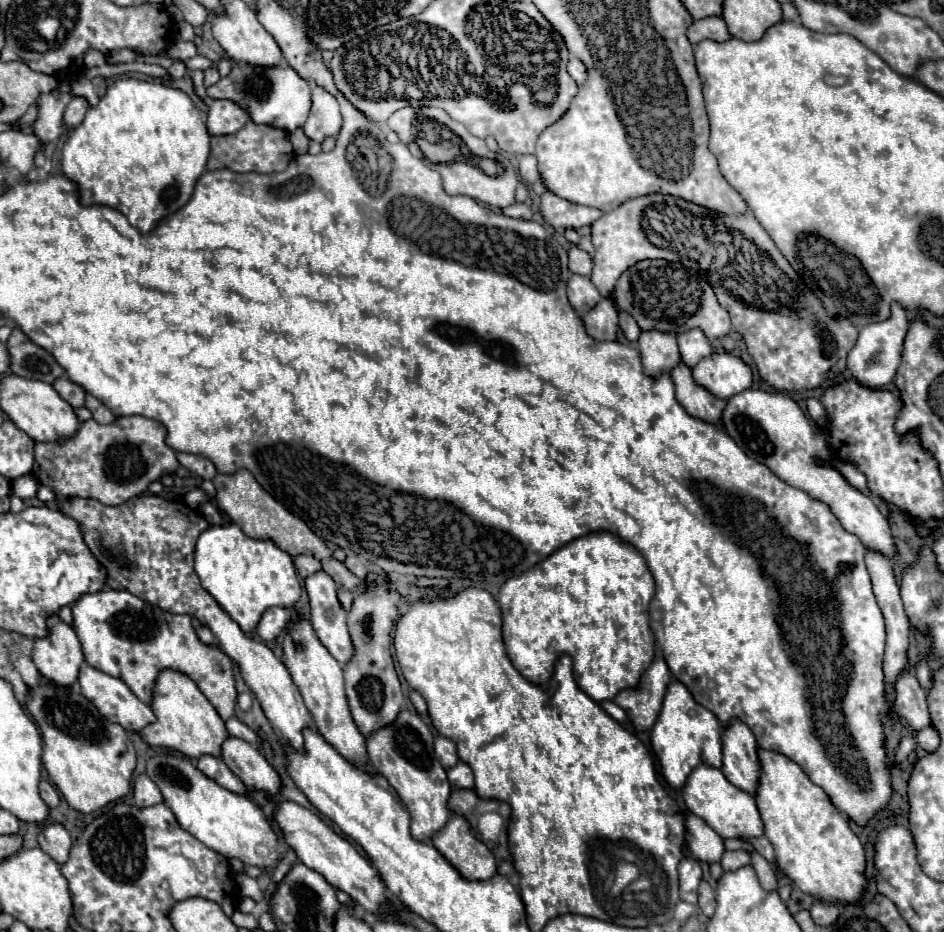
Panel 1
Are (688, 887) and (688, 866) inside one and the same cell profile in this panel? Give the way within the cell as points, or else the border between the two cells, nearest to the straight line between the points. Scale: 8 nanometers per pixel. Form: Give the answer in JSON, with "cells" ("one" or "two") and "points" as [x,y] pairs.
{"cells":"one","points":[[685,876]]}

